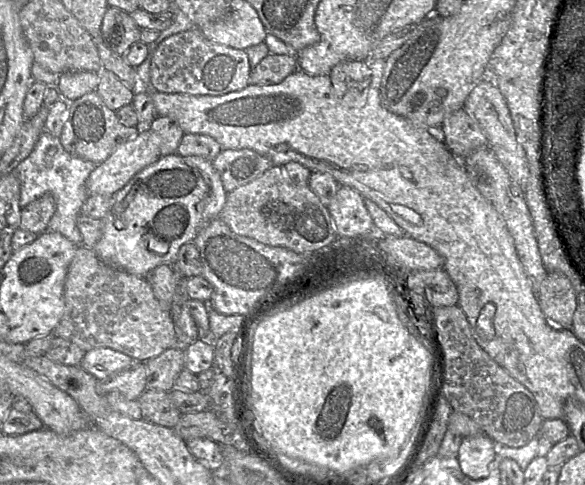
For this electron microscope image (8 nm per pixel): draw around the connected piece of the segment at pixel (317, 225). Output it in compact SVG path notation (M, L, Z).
M272 166L255 180L229 192L219 218L238 235L255 239L266 245L284 247L297 253L329 248L339 240L328 207L308 185L293 184L285 176L282 166Z

